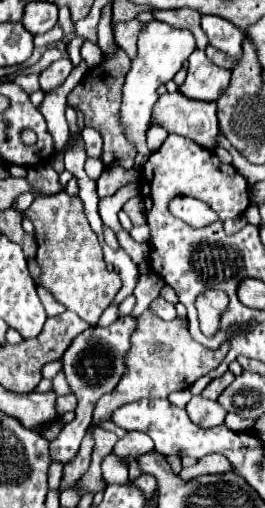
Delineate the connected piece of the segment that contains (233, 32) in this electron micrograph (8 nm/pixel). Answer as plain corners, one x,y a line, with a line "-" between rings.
202,16
202,30
206,32
210,46
228,54
230,58
242,56
242,40
244,34
232,22
220,16

